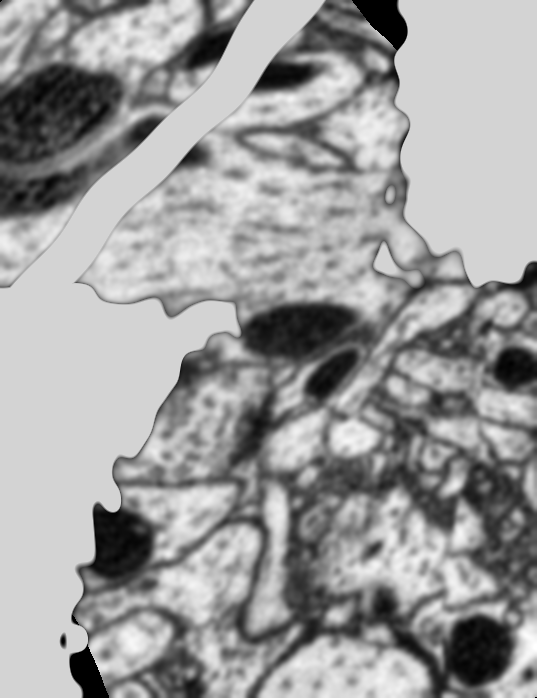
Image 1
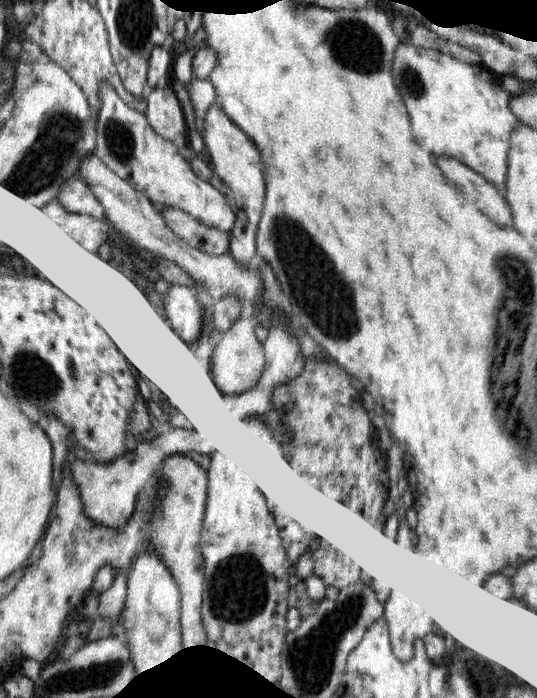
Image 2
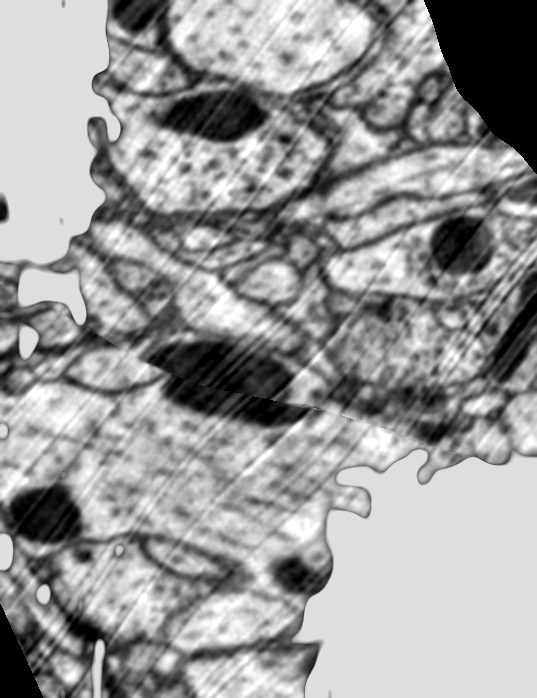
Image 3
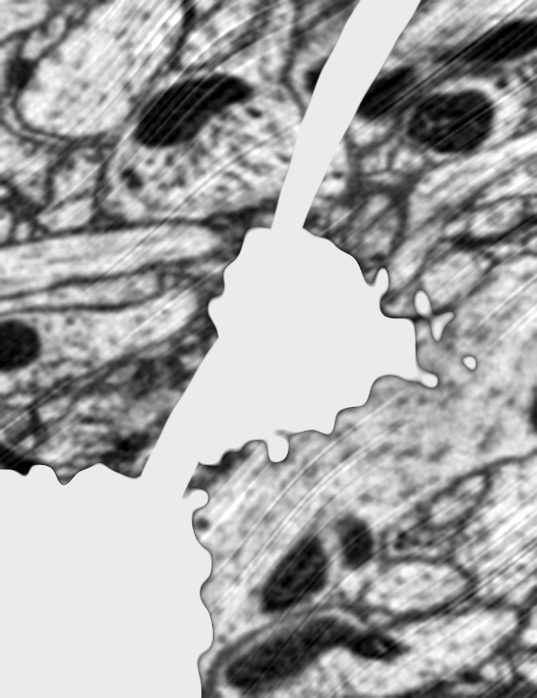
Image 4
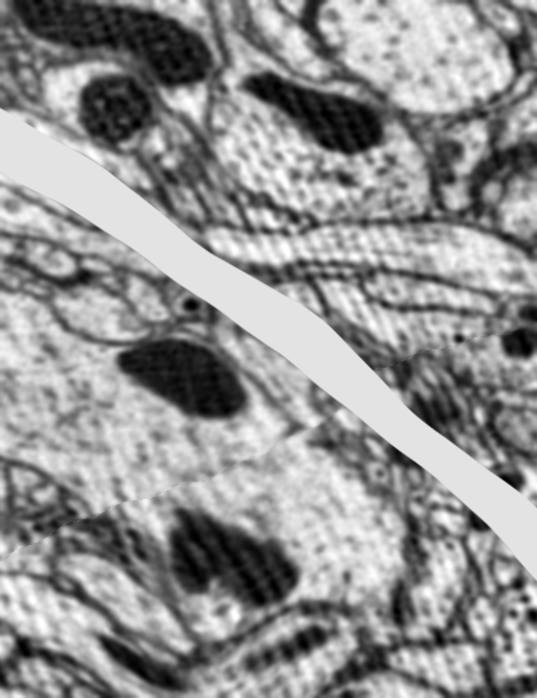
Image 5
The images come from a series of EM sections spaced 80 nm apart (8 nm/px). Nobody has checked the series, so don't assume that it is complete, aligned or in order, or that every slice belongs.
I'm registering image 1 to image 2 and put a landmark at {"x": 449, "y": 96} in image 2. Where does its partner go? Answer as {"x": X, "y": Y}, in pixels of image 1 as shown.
{"x": 400, "y": 120}

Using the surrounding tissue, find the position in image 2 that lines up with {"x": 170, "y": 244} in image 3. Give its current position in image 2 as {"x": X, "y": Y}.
{"x": 166, "y": 270}

